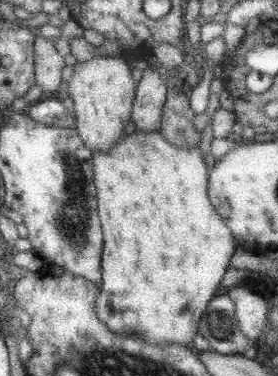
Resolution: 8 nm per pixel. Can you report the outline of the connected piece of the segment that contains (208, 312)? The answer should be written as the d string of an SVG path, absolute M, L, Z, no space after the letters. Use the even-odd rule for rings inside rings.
M218 295L218 297L210 299L198 322L197 333L200 333L206 339L212 350L224 355L243 354L246 345L252 344L238 325L235 316L235 305L227 295Z

